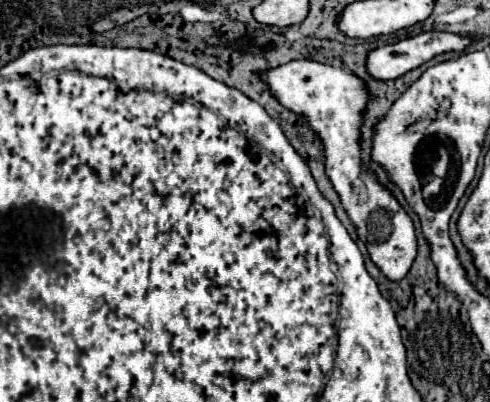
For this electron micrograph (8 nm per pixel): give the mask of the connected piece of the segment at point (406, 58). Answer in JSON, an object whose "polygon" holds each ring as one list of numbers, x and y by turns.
{"polygon":[[422,32,414,38,406,38,406,40,400,40,396,44,386,44,382,48,376,48,368,54,366,58,366,70,372,78,376,80,394,80,402,74,406,74,408,70,412,68,418,68,422,66,424,62,428,62,430,58,434,58,436,54,442,54,442,52,462,52,470,46,470,38,468,36,458,36,458,34,448,34,448,32]]}

